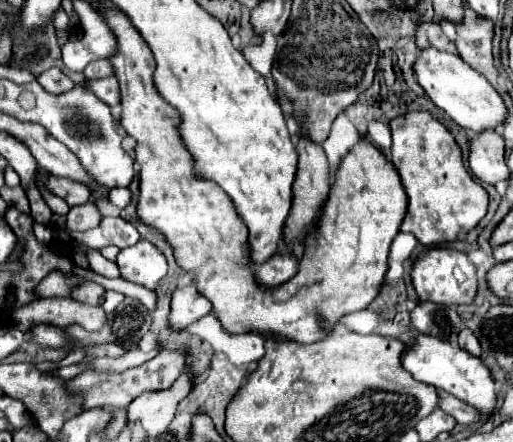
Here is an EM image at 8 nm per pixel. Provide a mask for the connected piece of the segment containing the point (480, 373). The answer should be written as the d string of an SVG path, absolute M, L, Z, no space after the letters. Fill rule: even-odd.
M416 333L414 341L406 343L406 351L402 355L404 369L412 373L420 383L434 385L440 391L446 391L454 395L456 399L484 411L484 415L494 413L496 409L496 393L494 393L494 381L490 375L490 369L482 363L482 359L470 355L468 351L442 341L434 339L432 335L420 335Z

